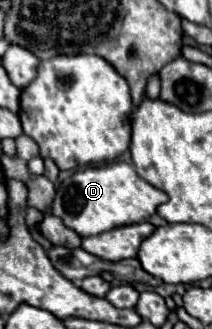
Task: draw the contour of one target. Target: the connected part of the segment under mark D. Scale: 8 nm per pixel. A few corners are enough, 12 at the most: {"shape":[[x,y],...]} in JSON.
{"shape":[[132,164],[78,170],[48,212],[84,236],[144,222],[166,194]]}

